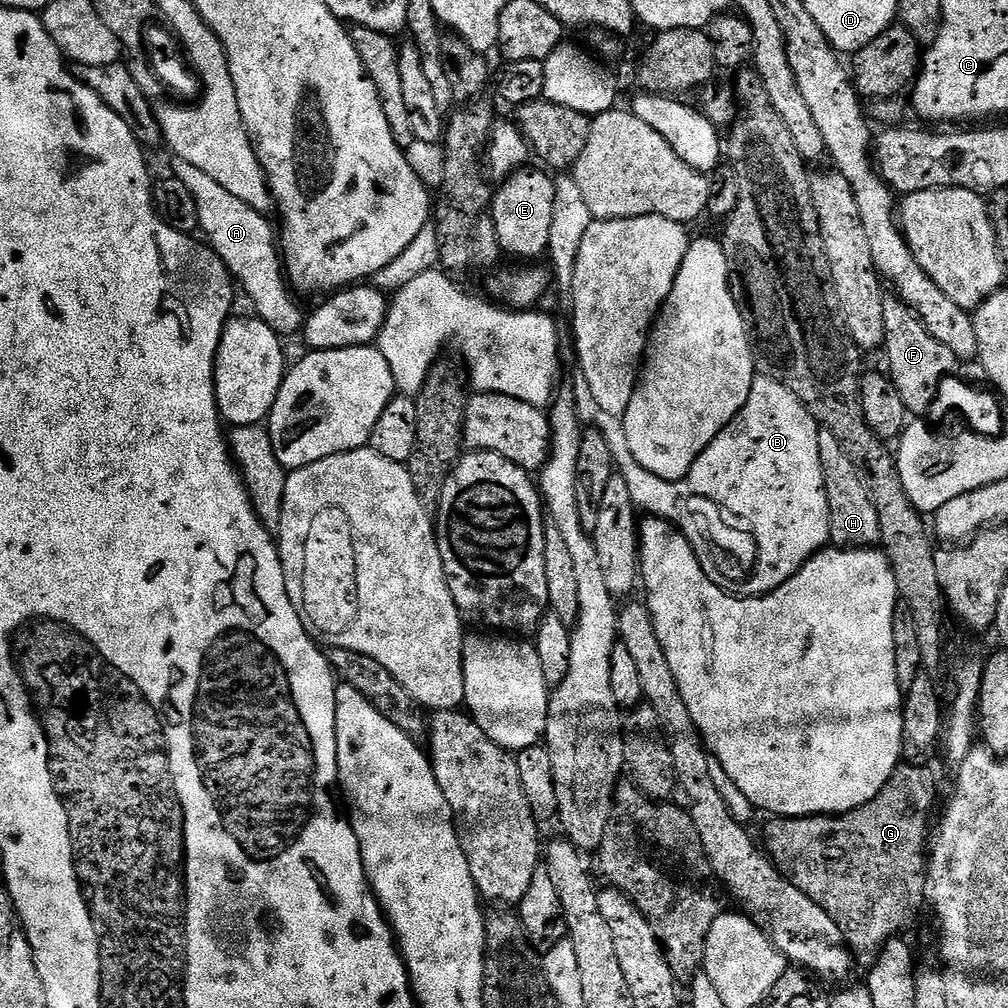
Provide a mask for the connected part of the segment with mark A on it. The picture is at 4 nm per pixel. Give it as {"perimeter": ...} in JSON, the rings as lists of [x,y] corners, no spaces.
{"perimeter":[[[173,159],[171,163],[171,175],[177,176],[182,186],[190,190],[194,206],[198,206],[199,231],[204,232],[203,239],[218,254],[218,258],[222,258],[239,291],[241,288],[248,295],[253,308],[251,311],[262,322],[266,322],[266,326],[270,326],[270,330],[274,330],[277,336],[287,338],[295,332],[297,335],[302,328],[302,312],[300,316],[300,308],[292,297],[294,292],[286,279],[286,269],[278,251],[278,236],[275,231],[272,233],[269,217],[234,198],[230,190],[218,186],[214,178],[190,166],[190,162]]]}

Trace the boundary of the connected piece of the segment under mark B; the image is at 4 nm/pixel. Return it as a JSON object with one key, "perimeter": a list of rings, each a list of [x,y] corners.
{"perimeter":[[[757,375],[756,381],[752,383],[750,398],[746,398],[746,406],[742,406],[742,410],[738,410],[735,418],[721,430],[718,438],[714,438],[714,442],[710,442],[710,446],[706,446],[706,450],[696,459],[694,466],[690,466],[690,470],[680,480],[669,482],[650,474],[632,457],[627,446],[619,449],[618,472],[619,475],[626,478],[626,482],[630,482],[632,497],[637,509],[660,508],[664,504],[662,516],[663,519],[669,522],[680,524],[686,521],[686,515],[684,515],[684,512],[680,512],[680,508],[684,508],[684,504],[680,504],[680,500],[689,501],[689,496],[693,496],[693,493],[703,493],[703,496],[711,496],[715,500],[720,500],[720,504],[724,504],[726,508],[732,508],[732,512],[736,512],[736,516],[744,516],[744,520],[748,520],[746,528],[756,528],[756,540],[759,540],[760,543],[761,556],[755,584],[755,596],[765,596],[766,593],[772,592],[778,586],[782,586],[782,582],[794,578],[794,574],[798,574],[802,570],[802,566],[809,558],[818,552],[823,552],[830,544],[830,506],[828,505],[826,486],[822,478],[822,458],[818,458],[818,434],[820,429],[820,425],[816,423],[816,419],[810,414],[810,410],[806,410],[803,402],[793,392],[786,390],[786,386],[782,386],[782,382],[778,382],[769,376]]]}

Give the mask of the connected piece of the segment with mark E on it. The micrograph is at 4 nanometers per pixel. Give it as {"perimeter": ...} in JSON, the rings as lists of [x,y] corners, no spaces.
{"perimeter":[[[547,171],[513,172],[495,189],[490,205],[490,215],[498,230],[498,242],[505,253],[521,256],[521,261],[532,262],[535,256],[543,257],[550,242],[550,226],[553,225],[555,182]]]}

